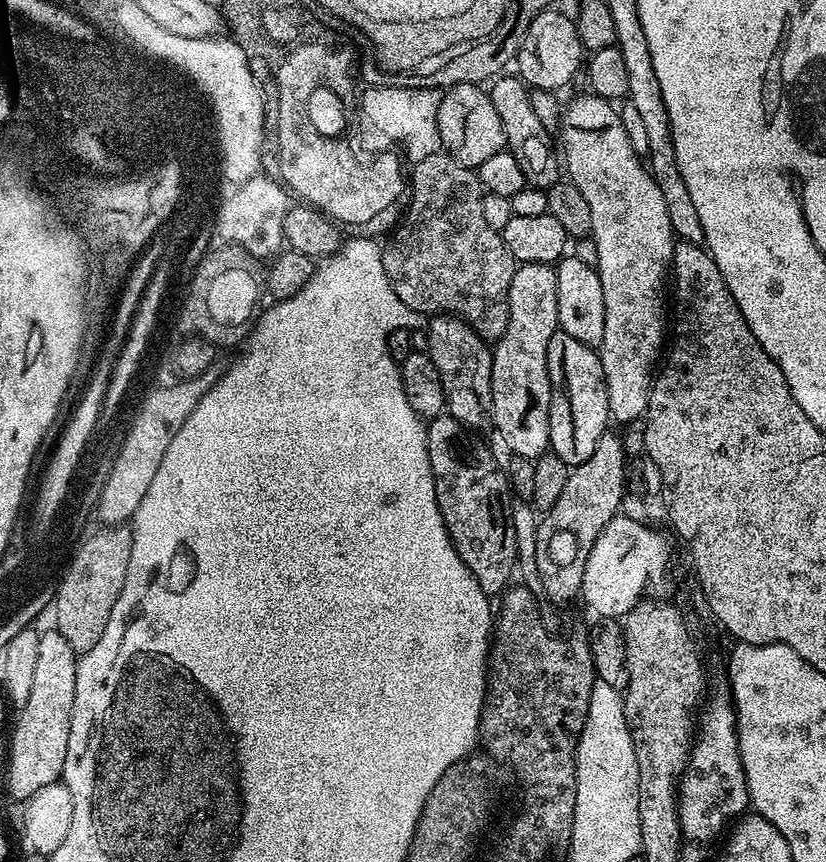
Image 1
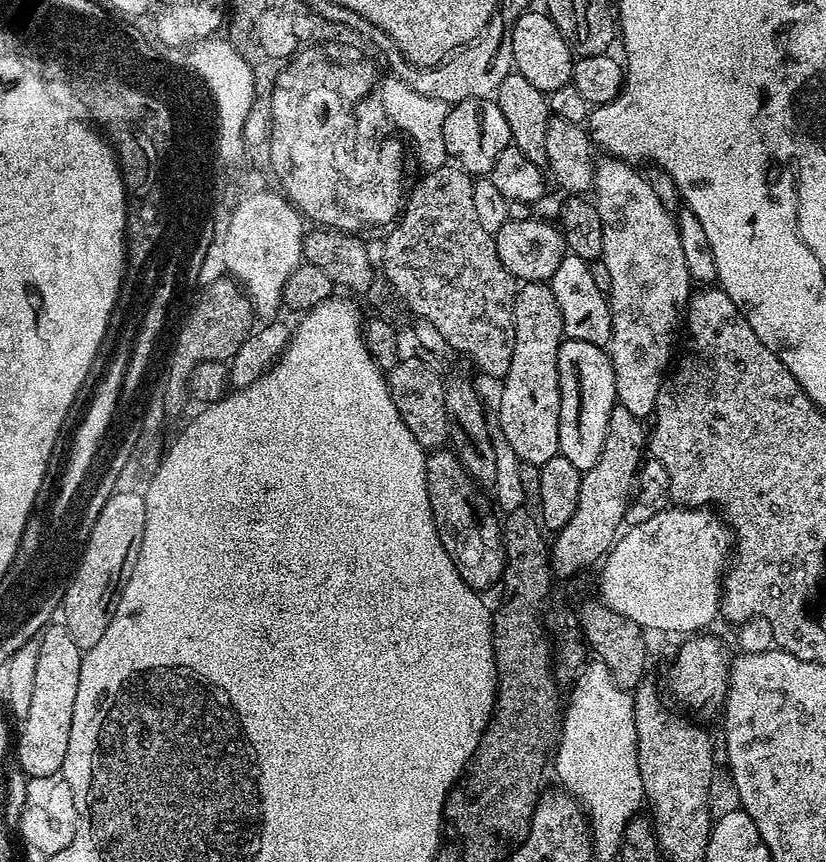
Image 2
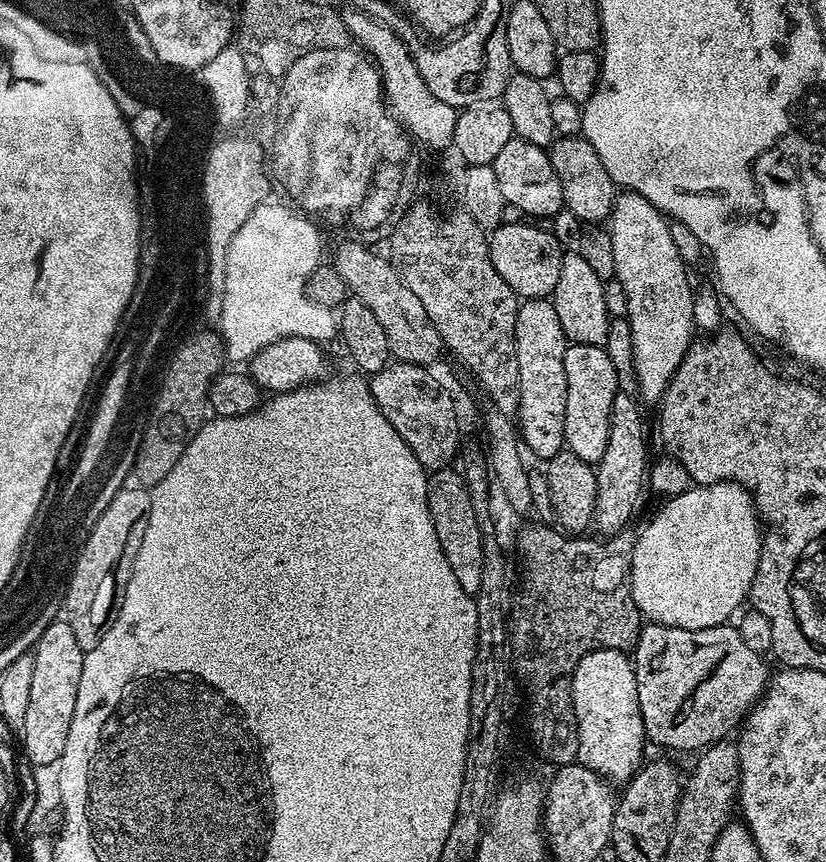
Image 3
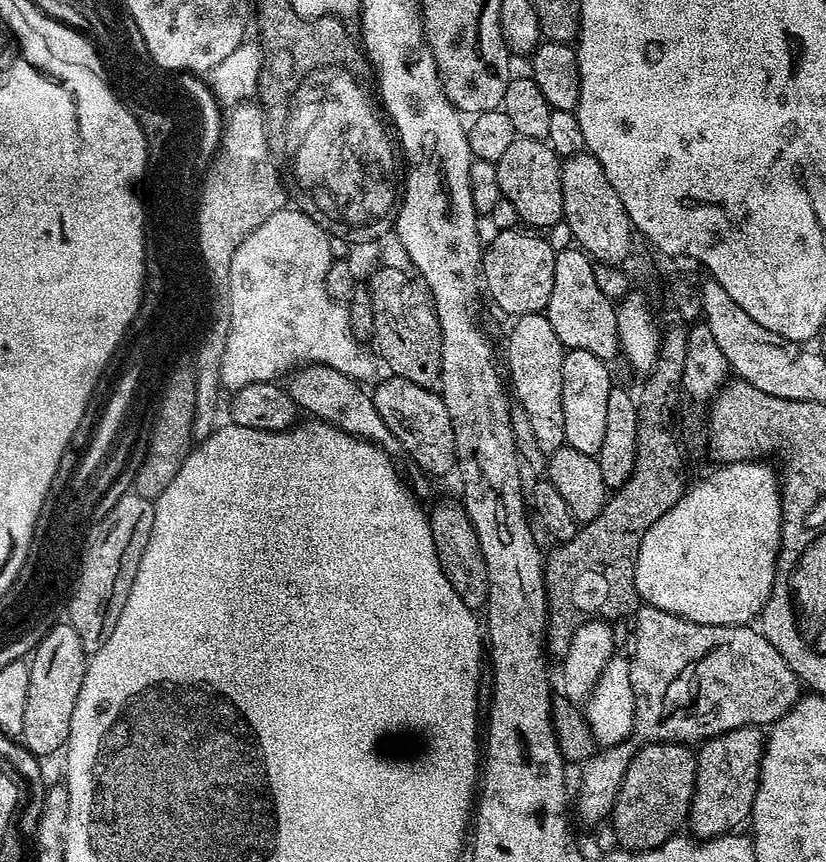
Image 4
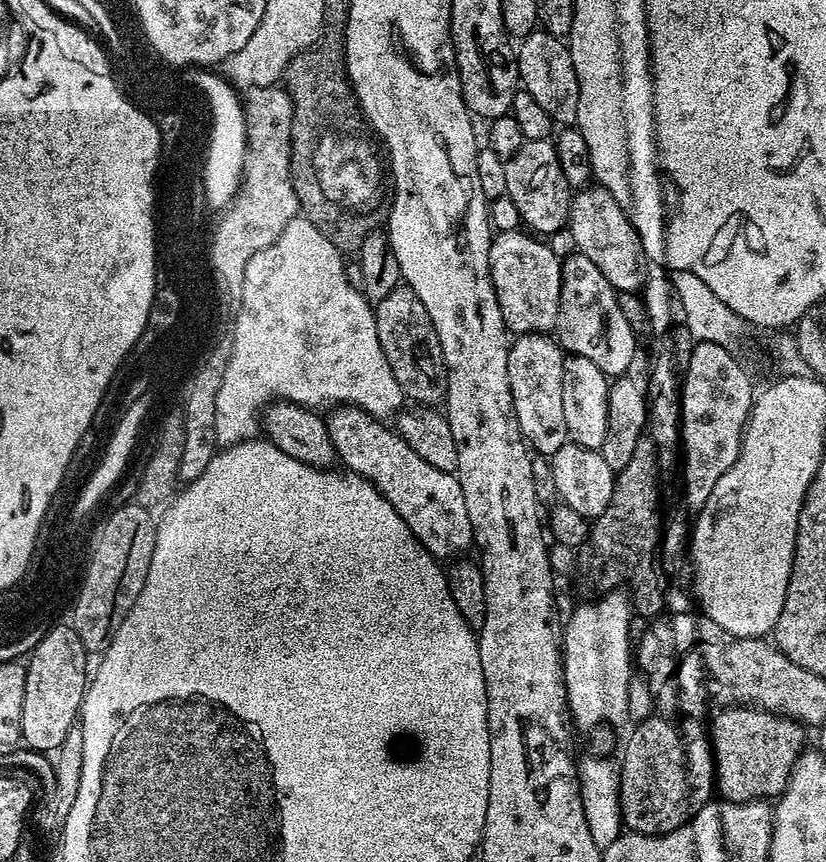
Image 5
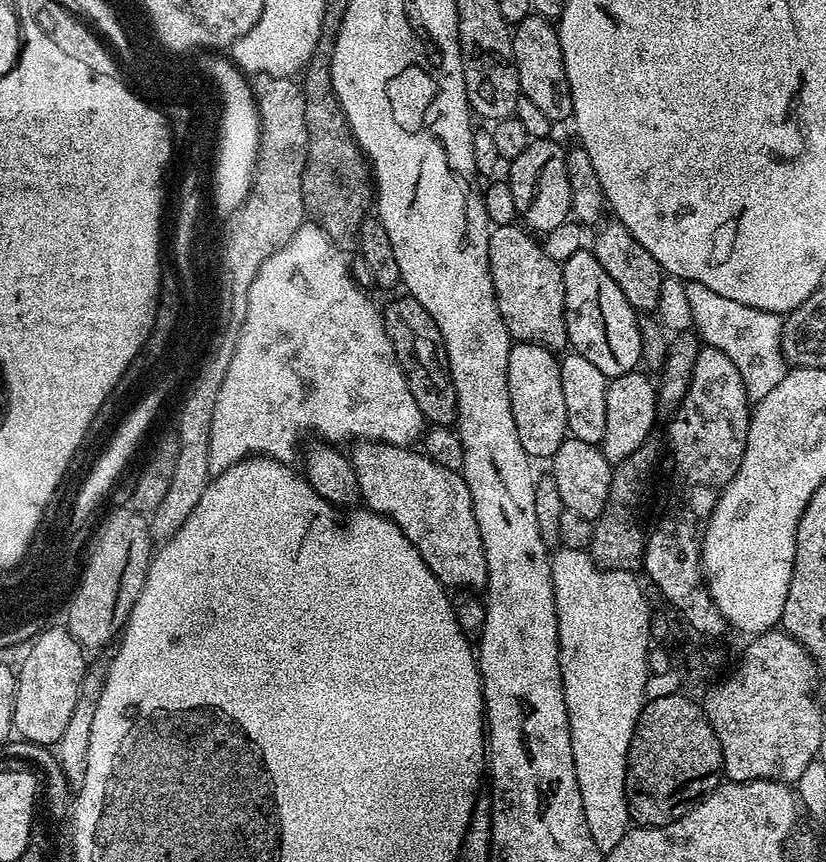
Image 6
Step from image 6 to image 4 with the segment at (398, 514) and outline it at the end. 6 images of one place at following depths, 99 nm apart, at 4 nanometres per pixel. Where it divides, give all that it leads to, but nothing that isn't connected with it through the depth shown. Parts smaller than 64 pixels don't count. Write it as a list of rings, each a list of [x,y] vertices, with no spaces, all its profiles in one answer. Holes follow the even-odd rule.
[[[308,362],[297,367],[288,378],[288,384],[286,383],[288,395],[296,401],[301,409],[306,408],[310,411],[308,413],[313,417],[329,424],[335,424],[343,432],[348,432],[352,436],[373,442],[384,442],[389,439],[388,428],[382,422],[371,395],[367,391],[363,392],[360,389],[363,387],[352,377],[334,370],[329,364]]]

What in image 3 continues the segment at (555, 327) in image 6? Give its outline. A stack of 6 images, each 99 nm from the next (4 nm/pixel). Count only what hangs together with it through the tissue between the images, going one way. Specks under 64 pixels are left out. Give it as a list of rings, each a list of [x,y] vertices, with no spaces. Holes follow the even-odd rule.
[[[535,223],[501,224],[491,229],[487,237],[489,256],[494,269],[502,276],[517,297],[524,300],[539,300],[551,297],[558,286],[558,274],[562,270],[562,247],[547,227],[535,228]]]

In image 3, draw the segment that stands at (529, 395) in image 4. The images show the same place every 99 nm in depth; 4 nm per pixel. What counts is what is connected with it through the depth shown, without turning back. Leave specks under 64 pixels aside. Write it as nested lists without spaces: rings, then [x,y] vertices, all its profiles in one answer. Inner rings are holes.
[[[551,299],[524,300],[517,310],[516,329],[517,366],[520,370],[520,407],[518,413],[519,439],[547,462],[554,454],[565,451],[564,423],[566,422],[566,350],[569,339],[564,335],[562,322],[558,322],[558,314],[554,310]]]

